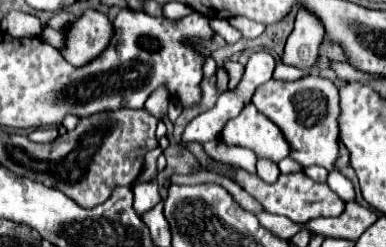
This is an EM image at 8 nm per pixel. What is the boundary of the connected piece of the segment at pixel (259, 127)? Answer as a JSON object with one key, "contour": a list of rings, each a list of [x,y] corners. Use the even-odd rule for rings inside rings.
{"contour":[[[246,104],[244,110],[232,118],[228,126],[224,126],[220,136],[226,144],[250,148],[258,154],[258,158],[270,158],[274,162],[280,162],[292,152],[280,128],[260,114],[252,104]]]}

